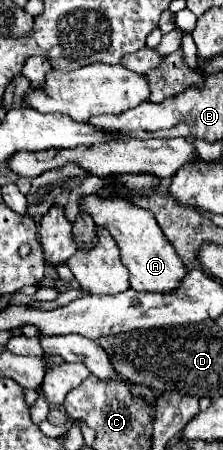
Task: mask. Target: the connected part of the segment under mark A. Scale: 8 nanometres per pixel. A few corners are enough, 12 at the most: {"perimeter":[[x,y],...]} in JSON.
{"perimeter":[[114,195],[78,211],[116,239],[136,291],[174,291],[186,267],[150,211]]}

